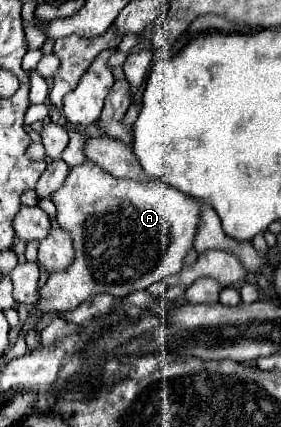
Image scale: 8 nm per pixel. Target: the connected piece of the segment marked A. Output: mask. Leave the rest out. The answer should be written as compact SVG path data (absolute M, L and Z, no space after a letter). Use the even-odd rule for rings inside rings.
M85 161L83 165L71 167L61 191L53 195L53 203L57 207L57 223L61 229L69 231L73 239L75 259L67 271L53 275L53 279L45 283L41 295L43 311L73 311L89 297L99 293L109 293L117 299L123 299L133 291L143 291L149 285L179 273L183 267L183 257L193 245L197 203L195 199L189 199L189 195L181 195L175 187L169 187L161 181L143 183L133 179L113 179L95 163Z

